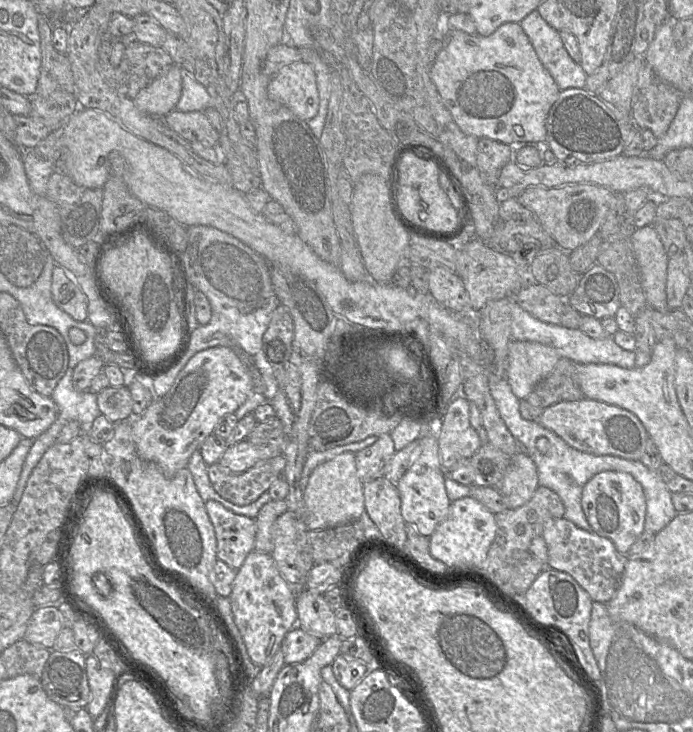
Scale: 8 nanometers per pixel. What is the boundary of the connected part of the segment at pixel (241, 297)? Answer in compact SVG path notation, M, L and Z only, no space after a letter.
M188 227L187 235L187 248L181 254L181 258L190 284L197 291L201 291L210 303L211 319L207 324L191 330L189 347L179 362L167 373L151 380L156 397L162 397L169 391L178 373L194 354L208 348L224 346L232 349L242 361L252 381L252 392L260 393L271 401L278 392L279 385L272 367L265 358L262 337L269 325L272 313L281 303L272 285L269 262L237 238L213 227Z

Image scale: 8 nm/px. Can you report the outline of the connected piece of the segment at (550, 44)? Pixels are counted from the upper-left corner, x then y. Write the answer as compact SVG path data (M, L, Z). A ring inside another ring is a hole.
M537 10L530 12L519 24L560 90L585 88L588 76L566 51L559 31L550 26Z

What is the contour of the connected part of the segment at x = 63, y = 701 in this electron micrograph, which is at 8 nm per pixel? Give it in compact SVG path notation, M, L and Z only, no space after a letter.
M78 649L51 650L39 681L48 698L61 707L85 708L90 702L86 656Z

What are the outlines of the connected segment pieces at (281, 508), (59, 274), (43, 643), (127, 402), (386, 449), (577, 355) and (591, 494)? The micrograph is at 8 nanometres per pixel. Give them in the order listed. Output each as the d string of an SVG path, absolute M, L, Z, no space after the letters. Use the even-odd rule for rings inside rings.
M286 500L269 501L259 511L255 518L256 540L255 550L271 554L273 550L273 525L276 519L289 510Z
M56 265L52 272L52 300L58 308L78 322L87 320L87 300L68 271Z
M38 607L30 618L24 639L35 646L52 649L62 628L62 615L57 607Z
M107 387L96 394L99 411L110 422L128 421L132 415L132 398L128 387Z
M390 434L381 435L372 445L355 453L357 475L363 483L383 475L383 469L396 453Z
M515 301L511 308L511 338L519 341L534 341L553 347L560 358L567 358L576 363L612 364L622 368L635 367L636 353L621 348L614 341L612 335L605 338L591 338L579 328L566 328L560 324L543 322L527 311Z
M604 471L593 476L583 488L581 506L592 531L612 541L623 555L644 533L645 496L642 486L628 473Z

